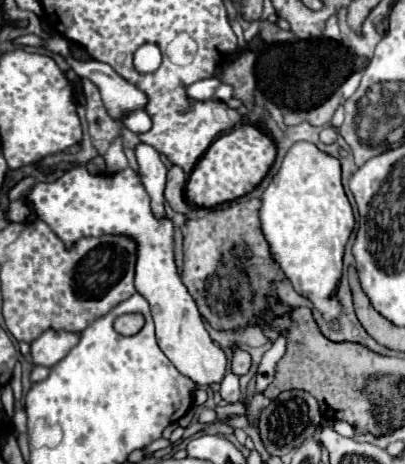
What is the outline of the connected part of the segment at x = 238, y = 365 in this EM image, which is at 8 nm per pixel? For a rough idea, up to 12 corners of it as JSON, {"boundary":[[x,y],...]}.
{"boundary":[[233,344],[231,372],[241,376],[251,368],[249,356],[239,356]]}

